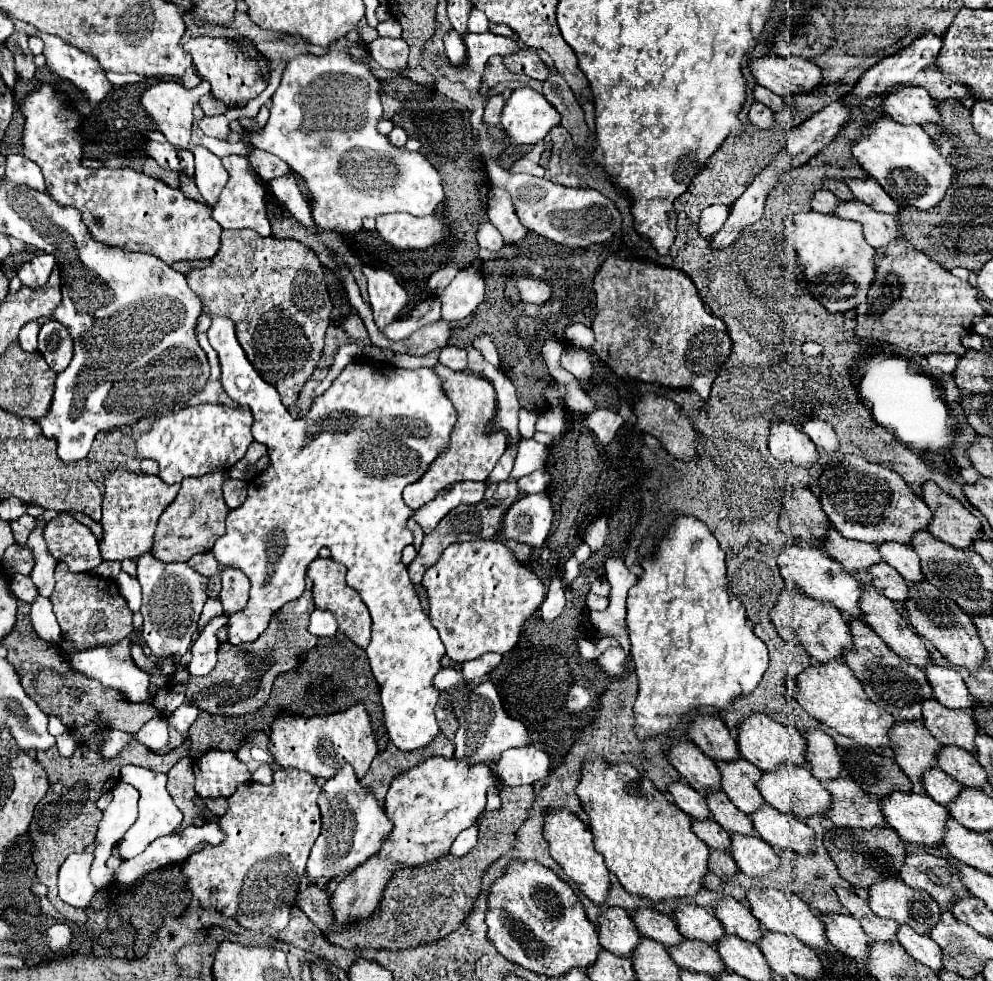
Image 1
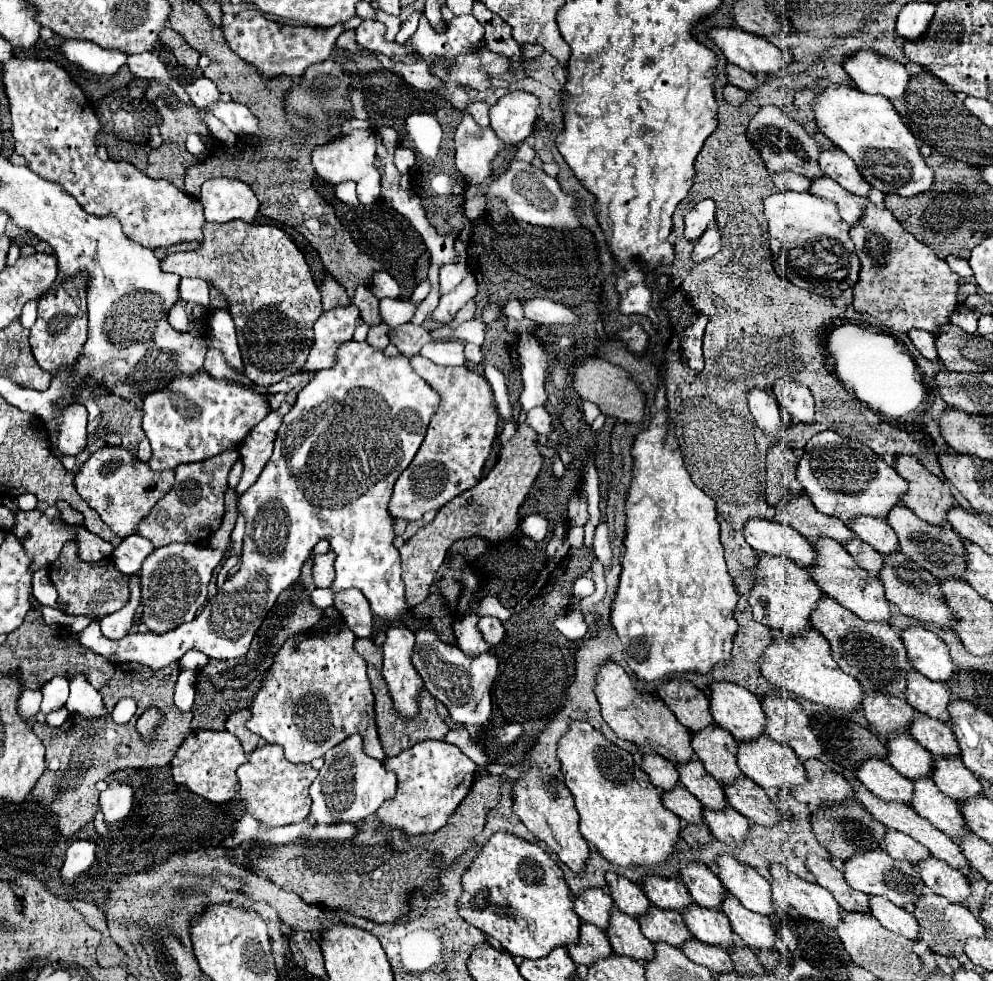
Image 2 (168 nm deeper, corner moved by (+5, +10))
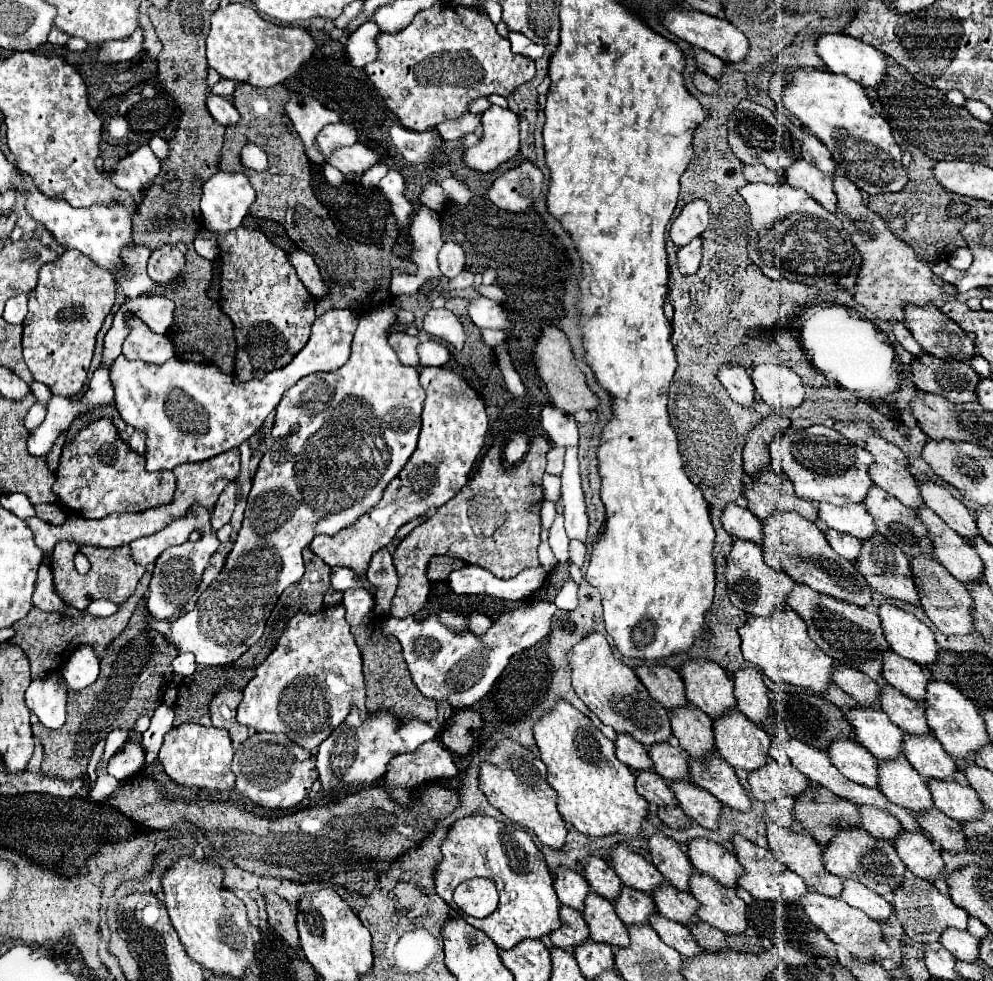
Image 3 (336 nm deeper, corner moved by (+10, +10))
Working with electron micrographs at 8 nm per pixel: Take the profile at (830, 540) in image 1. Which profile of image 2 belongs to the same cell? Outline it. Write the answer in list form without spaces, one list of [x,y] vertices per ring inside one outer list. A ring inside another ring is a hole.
[[[805,495],[791,499],[787,503],[783,499],[775,507],[775,519],[783,525],[793,527],[811,543],[817,543],[817,539],[821,537],[829,537],[841,545],[847,545],[857,537],[847,523],[813,509],[813,503]]]

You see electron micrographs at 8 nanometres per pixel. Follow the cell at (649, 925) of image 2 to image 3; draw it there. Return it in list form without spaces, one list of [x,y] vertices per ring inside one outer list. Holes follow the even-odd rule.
[[[622,887],[620,895],[614,901],[614,909],[624,925],[646,925],[648,917],[656,911],[654,901],[648,897],[648,893],[640,893],[638,889],[628,887]]]

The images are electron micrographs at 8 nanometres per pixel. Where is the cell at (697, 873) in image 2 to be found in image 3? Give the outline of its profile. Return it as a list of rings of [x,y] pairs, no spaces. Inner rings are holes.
[[[656,833],[648,839],[648,851],[654,867],[666,877],[666,881],[680,891],[688,891],[688,879],[694,873],[694,867],[680,845],[670,837]]]

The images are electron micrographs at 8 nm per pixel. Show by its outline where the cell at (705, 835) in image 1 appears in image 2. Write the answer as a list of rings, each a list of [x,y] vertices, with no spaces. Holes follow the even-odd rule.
[[[677,787],[669,793],[663,793],[663,805],[669,811],[677,813],[685,823],[693,823],[693,825],[705,823],[705,819],[703,819],[703,809],[705,807],[685,787]]]

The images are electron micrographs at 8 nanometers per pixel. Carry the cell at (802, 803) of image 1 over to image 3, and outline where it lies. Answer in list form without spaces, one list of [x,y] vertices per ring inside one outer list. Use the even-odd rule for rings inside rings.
[[[730,709],[722,717],[712,719],[712,725],[716,751],[732,767],[750,771],[768,761],[770,737],[760,729],[760,725],[748,721],[748,717],[744,717],[738,709]]]

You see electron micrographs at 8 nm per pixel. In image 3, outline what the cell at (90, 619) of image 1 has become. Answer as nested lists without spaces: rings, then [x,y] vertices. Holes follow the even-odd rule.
[[[58,541],[54,545],[54,553],[52,553],[52,573],[54,573],[56,589],[68,605],[72,605],[80,611],[84,611],[96,599],[108,599],[116,605],[124,603],[134,593],[136,583],[144,575],[144,571],[146,569],[142,565],[136,565],[132,561],[128,545],[116,547],[116,549],[104,549],[104,547],[92,547],[92,545],[90,547],[88,545],[74,545],[72,541]],[[76,553],[84,553],[92,565],[86,575],[80,575],[74,567]]]

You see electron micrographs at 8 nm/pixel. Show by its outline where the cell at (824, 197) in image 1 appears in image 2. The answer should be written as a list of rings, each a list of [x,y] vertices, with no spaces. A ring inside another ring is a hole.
[[[783,171],[783,173],[775,173],[773,175],[773,183],[783,189],[791,189],[791,191],[797,191],[797,193],[809,193],[809,185],[811,185],[811,179],[809,177],[801,177],[801,175],[795,175],[793,171]]]

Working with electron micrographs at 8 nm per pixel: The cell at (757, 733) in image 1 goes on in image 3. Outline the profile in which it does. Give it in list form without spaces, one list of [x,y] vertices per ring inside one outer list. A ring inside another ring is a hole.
[[[688,659],[680,677],[684,679],[686,697],[708,717],[720,717],[728,709],[736,709],[734,685],[728,673],[708,659]]]

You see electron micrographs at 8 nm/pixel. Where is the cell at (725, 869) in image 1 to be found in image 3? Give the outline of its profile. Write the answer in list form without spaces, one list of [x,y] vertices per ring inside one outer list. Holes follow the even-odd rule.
[[[658,807],[658,817],[668,825],[668,827],[688,827],[690,819],[680,807]]]

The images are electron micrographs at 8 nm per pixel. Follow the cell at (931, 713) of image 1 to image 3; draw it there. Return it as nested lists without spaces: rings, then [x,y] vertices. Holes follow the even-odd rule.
[[[890,649],[884,651],[882,677],[886,679],[886,683],[902,691],[906,697],[912,697],[914,701],[924,701],[928,675],[930,673],[926,667],[920,667],[914,661],[908,661],[898,653],[892,653]]]

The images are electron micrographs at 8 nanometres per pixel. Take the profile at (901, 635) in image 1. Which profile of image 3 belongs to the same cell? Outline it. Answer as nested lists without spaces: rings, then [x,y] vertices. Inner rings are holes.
[[[774,511],[770,517],[762,521],[762,533],[764,533],[762,537],[764,563],[768,563],[770,567],[784,571],[790,579],[804,583],[818,593],[832,595],[858,607],[866,607],[872,601],[872,589],[868,587],[862,573],[856,569],[852,561],[832,551],[816,523],[800,517],[794,511]]]

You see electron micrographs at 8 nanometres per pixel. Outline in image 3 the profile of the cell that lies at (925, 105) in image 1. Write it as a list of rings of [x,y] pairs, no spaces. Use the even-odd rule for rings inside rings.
[[[844,33],[820,35],[816,53],[828,71],[842,73],[862,87],[880,87],[886,73],[886,55]]]

